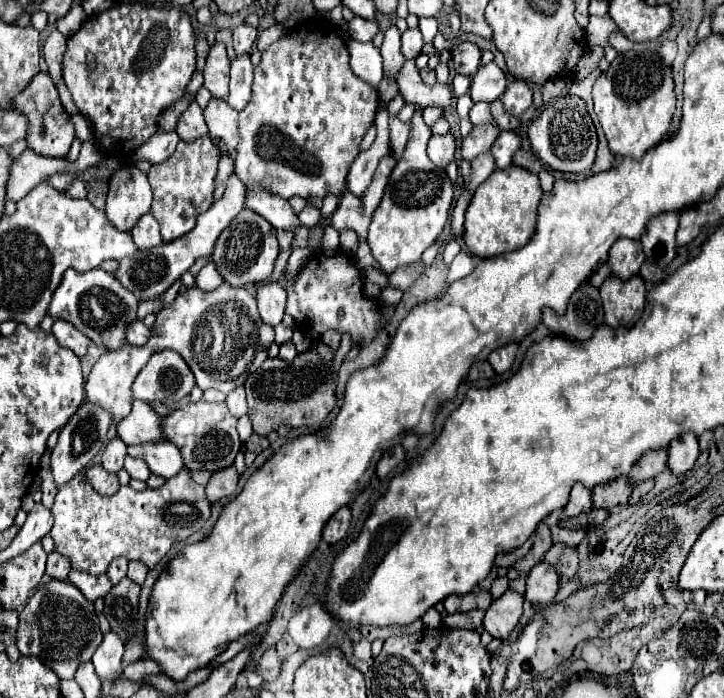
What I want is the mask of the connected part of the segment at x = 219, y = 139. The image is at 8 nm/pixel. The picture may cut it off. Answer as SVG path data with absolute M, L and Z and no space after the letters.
M210 99L204 109L204 119L220 153L234 153L238 145L238 111L234 111L224 99Z

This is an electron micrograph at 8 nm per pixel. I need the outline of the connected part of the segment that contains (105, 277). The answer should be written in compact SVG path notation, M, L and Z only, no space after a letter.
M70 269L62 277L58 291L54 291L48 315L72 323L98 347L104 347L108 351L120 351L128 345L126 341L128 325L138 321L138 299L130 291L126 291L112 273L106 273L102 269L78 273Z

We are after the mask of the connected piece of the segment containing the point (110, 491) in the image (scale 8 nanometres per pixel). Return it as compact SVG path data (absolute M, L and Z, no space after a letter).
M92 465L86 473L86 479L100 495L114 495L118 491L118 477L110 475L102 469L102 465Z

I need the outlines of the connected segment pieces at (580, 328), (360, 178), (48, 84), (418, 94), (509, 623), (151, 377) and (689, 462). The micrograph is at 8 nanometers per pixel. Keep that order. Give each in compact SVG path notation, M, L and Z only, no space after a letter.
M584 283L570 297L568 311L564 317L556 315L550 307L546 307L546 311L542 313L542 323L554 335L566 337L576 343L592 339L594 331L604 323L604 311L598 289L594 289L590 283Z
M380 109L374 125L376 125L374 145L356 157L356 161L352 163L352 169L348 173L348 179L346 179L346 189L350 193L354 193L356 197L364 195L364 191L370 185L370 179L378 167L380 157L388 153L390 137L388 137L388 111L386 109Z
M38 73L28 83L28 87L14 97L12 109L20 111L28 119L28 133L26 133L28 149L32 149L36 155L48 155L48 157L60 157L60 159L68 155L74 139L74 127L70 127L70 119L66 119L68 113L64 111L58 99L54 81L48 73Z
M406 61L400 75L398 75L398 87L400 93L404 95L404 101L408 103L418 103L420 107L426 105L440 105L442 109L448 109L452 105L452 89L444 83L434 83L426 85L416 69L414 61Z
M506 591L502 597L494 599L492 605L488 607L484 615L484 629L494 639L502 639L502 641L508 639L522 617L522 611L524 611L522 605L524 605L522 595L514 591Z
M160 351L150 357L144 369L138 373L132 393L134 399L144 403L164 403L176 405L182 397L190 395L192 387L196 385L190 367L180 355L174 351Z
M682 435L682 439L674 439L674 443L670 443L668 467L674 475L684 475L694 467L698 455L700 449L696 435Z

